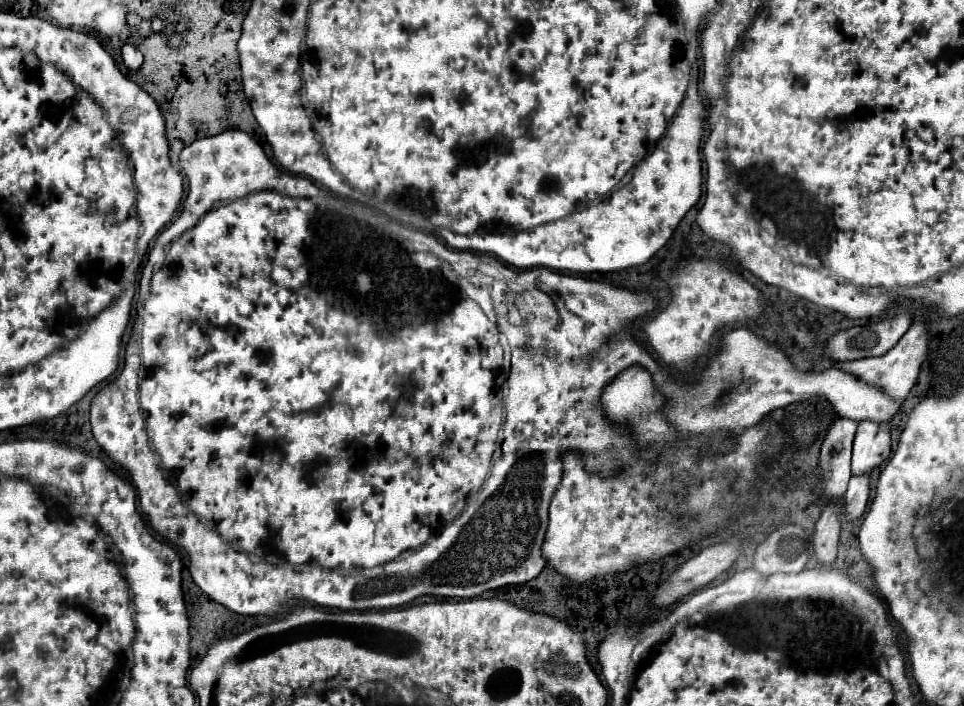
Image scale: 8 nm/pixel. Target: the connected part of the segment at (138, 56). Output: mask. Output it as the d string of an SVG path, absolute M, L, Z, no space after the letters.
M124 45L122 47L122 57L124 57L124 65L130 69L130 71L138 71L144 57L142 53L136 49L136 45Z

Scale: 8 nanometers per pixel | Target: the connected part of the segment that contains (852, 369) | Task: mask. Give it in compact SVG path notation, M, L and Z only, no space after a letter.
M916 321L912 323L912 327L906 331L906 335L898 341L898 345L894 349L890 349L886 355L880 357L868 357L868 359L858 359L858 361L846 361L846 363L834 363L838 369L854 375L856 379L868 383L868 385L878 385L884 393L888 393L894 401L904 401L912 389L912 385L916 383L918 371L922 361L926 359L926 351L928 351L928 333L926 327Z

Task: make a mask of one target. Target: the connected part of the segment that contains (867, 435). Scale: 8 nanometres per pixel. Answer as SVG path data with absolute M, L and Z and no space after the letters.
M864 421L858 425L852 451L852 475L868 475L890 455L888 423Z

